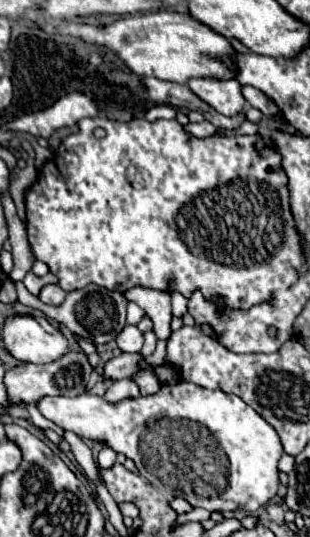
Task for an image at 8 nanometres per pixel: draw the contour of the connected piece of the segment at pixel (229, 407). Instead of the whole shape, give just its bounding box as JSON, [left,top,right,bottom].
[37,383,283,513]

